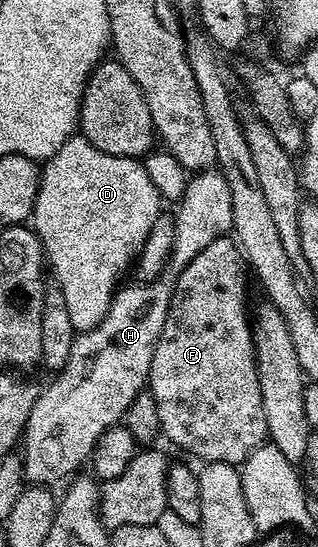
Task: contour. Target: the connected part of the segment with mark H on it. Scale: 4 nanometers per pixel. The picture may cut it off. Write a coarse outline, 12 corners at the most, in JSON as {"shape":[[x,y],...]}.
{"shape":[[196,172],[150,283],[114,294],[40,388],[30,484],[90,462],[146,390],[179,273],[230,234],[231,189]]}

